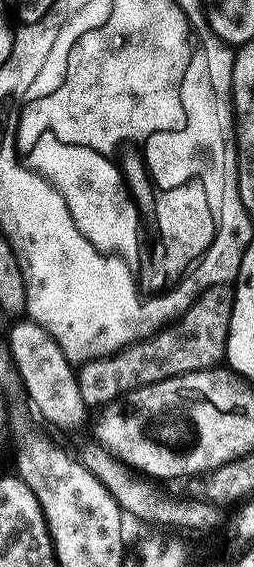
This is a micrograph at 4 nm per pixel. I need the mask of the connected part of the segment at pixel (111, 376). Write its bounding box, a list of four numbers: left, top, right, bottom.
[77,284,234,406]

